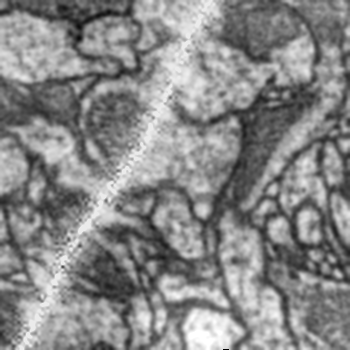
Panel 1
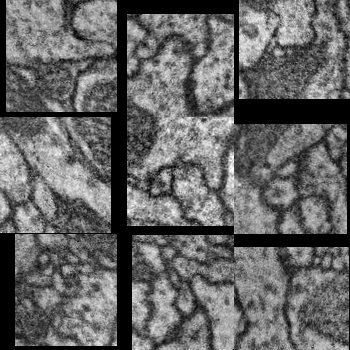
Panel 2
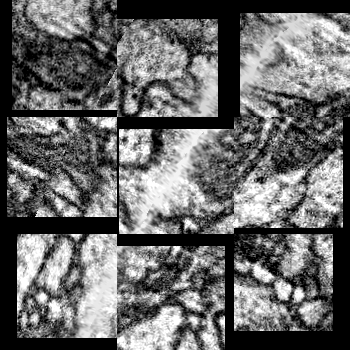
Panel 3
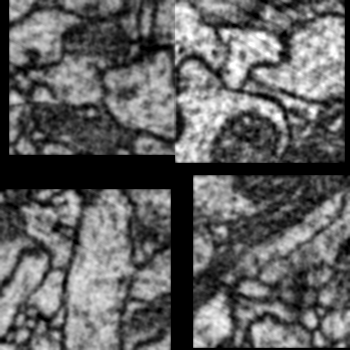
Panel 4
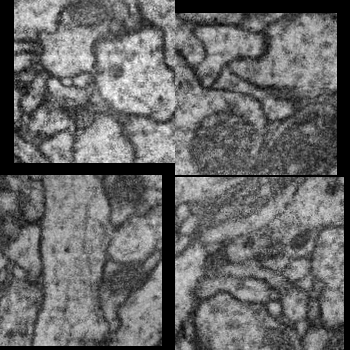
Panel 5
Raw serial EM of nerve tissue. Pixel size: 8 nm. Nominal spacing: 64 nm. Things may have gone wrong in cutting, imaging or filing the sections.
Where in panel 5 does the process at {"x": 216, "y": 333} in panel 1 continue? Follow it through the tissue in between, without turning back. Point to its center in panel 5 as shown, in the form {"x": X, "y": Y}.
{"x": 147, "y": 316}

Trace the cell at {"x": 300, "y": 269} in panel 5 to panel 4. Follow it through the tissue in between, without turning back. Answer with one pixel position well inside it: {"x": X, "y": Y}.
{"x": 327, "y": 296}

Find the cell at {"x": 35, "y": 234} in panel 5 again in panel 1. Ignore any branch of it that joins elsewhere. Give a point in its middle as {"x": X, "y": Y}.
{"x": 307, "y": 220}

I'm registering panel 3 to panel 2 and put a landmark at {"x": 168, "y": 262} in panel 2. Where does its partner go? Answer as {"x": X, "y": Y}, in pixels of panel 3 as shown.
{"x": 196, "y": 295}

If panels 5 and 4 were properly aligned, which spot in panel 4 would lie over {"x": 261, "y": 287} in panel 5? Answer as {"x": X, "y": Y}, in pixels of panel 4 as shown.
{"x": 302, "y": 313}

